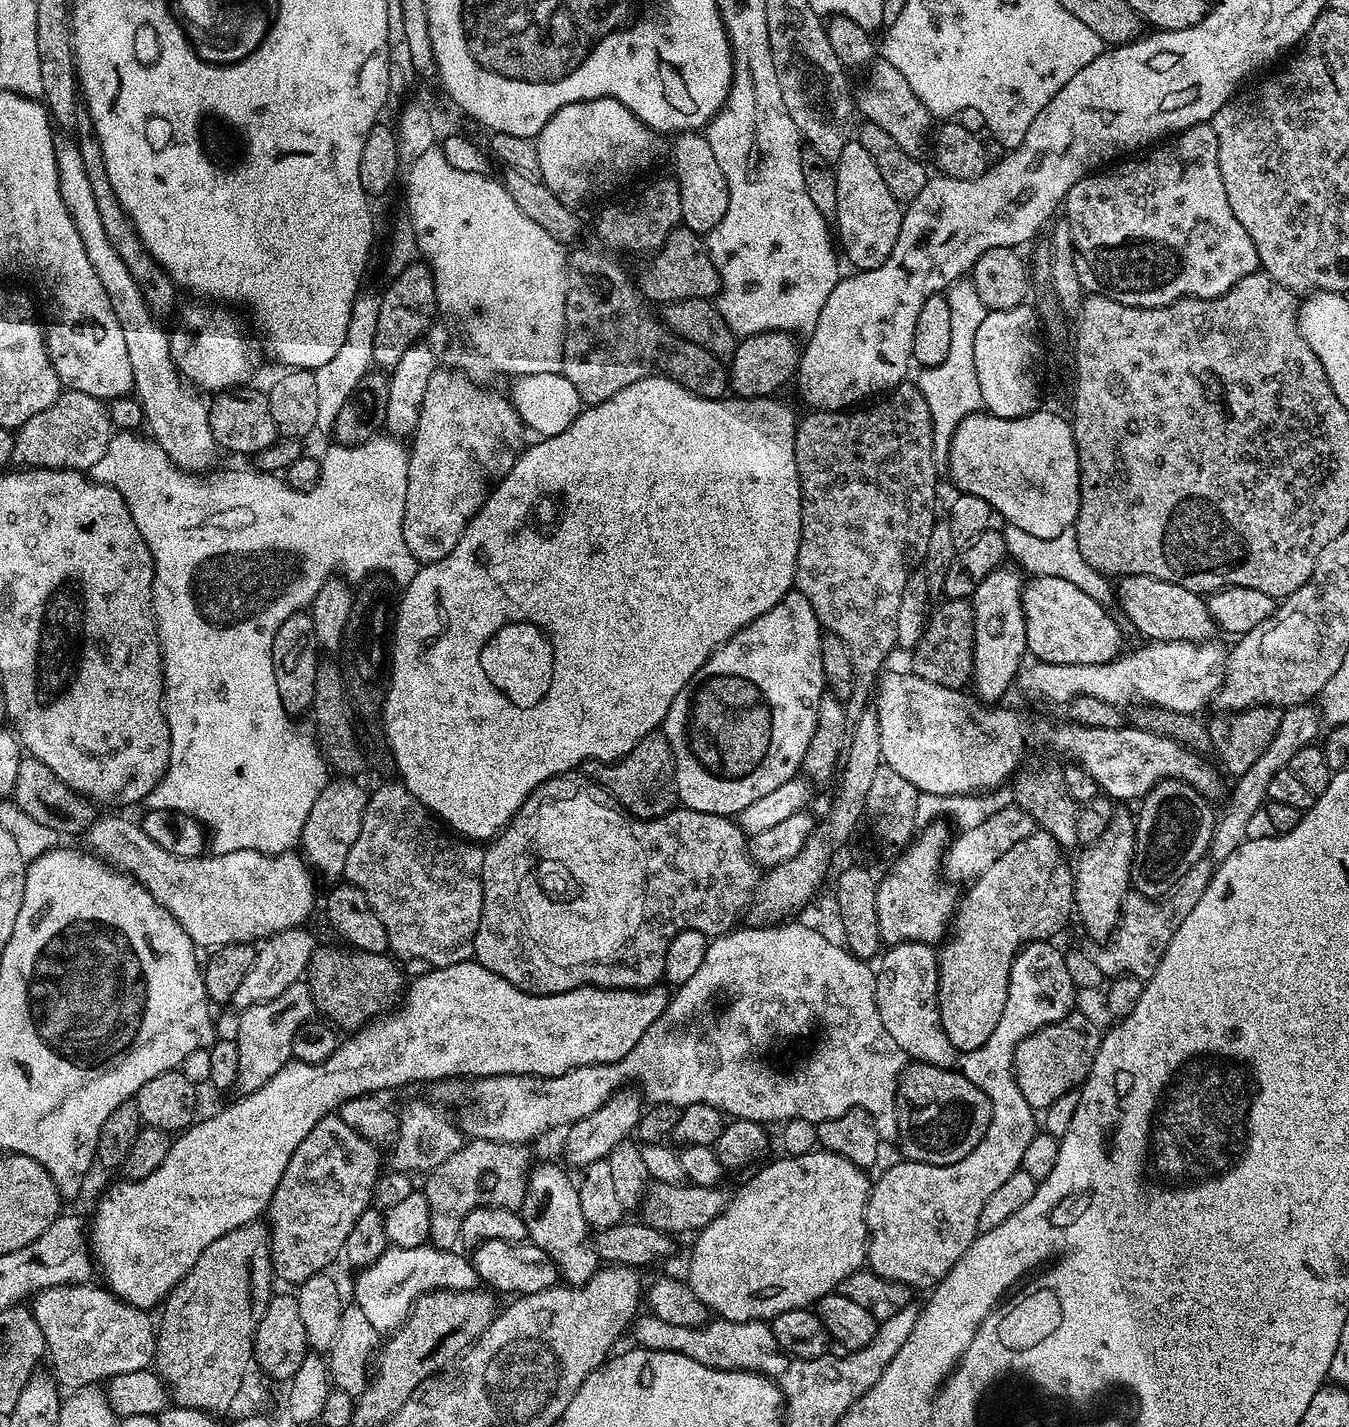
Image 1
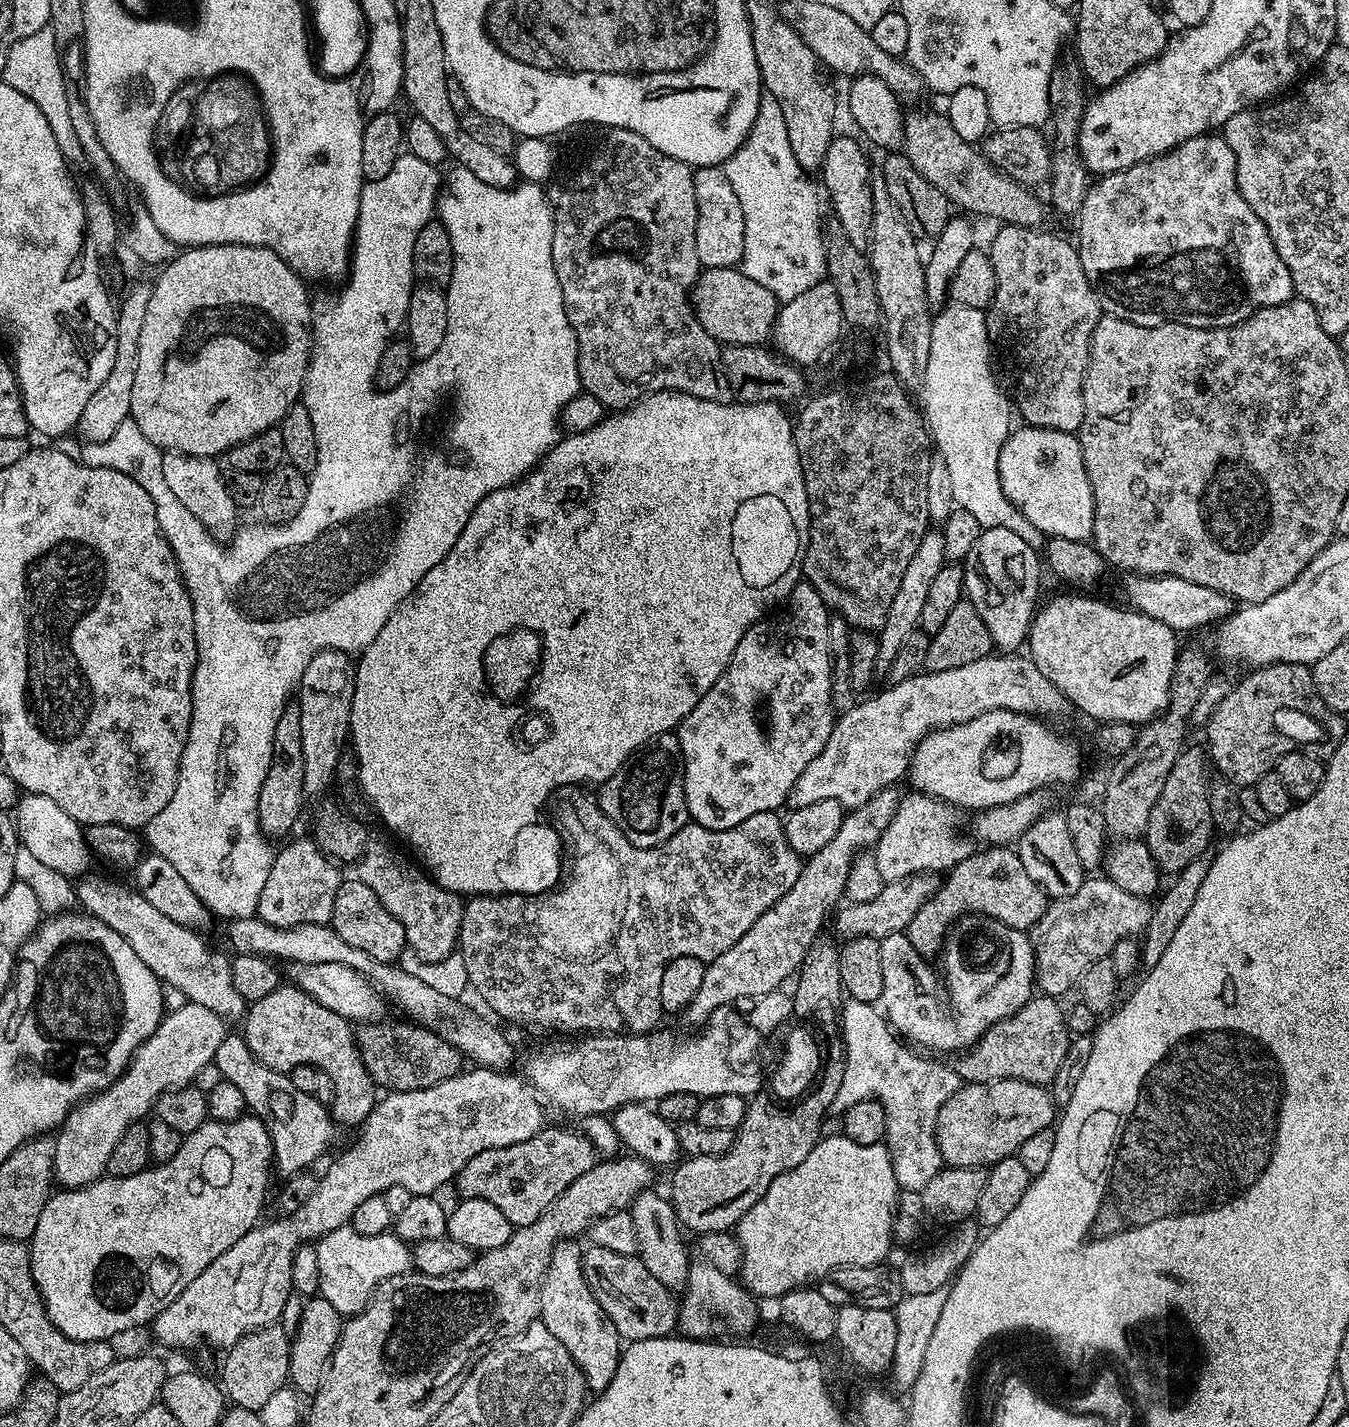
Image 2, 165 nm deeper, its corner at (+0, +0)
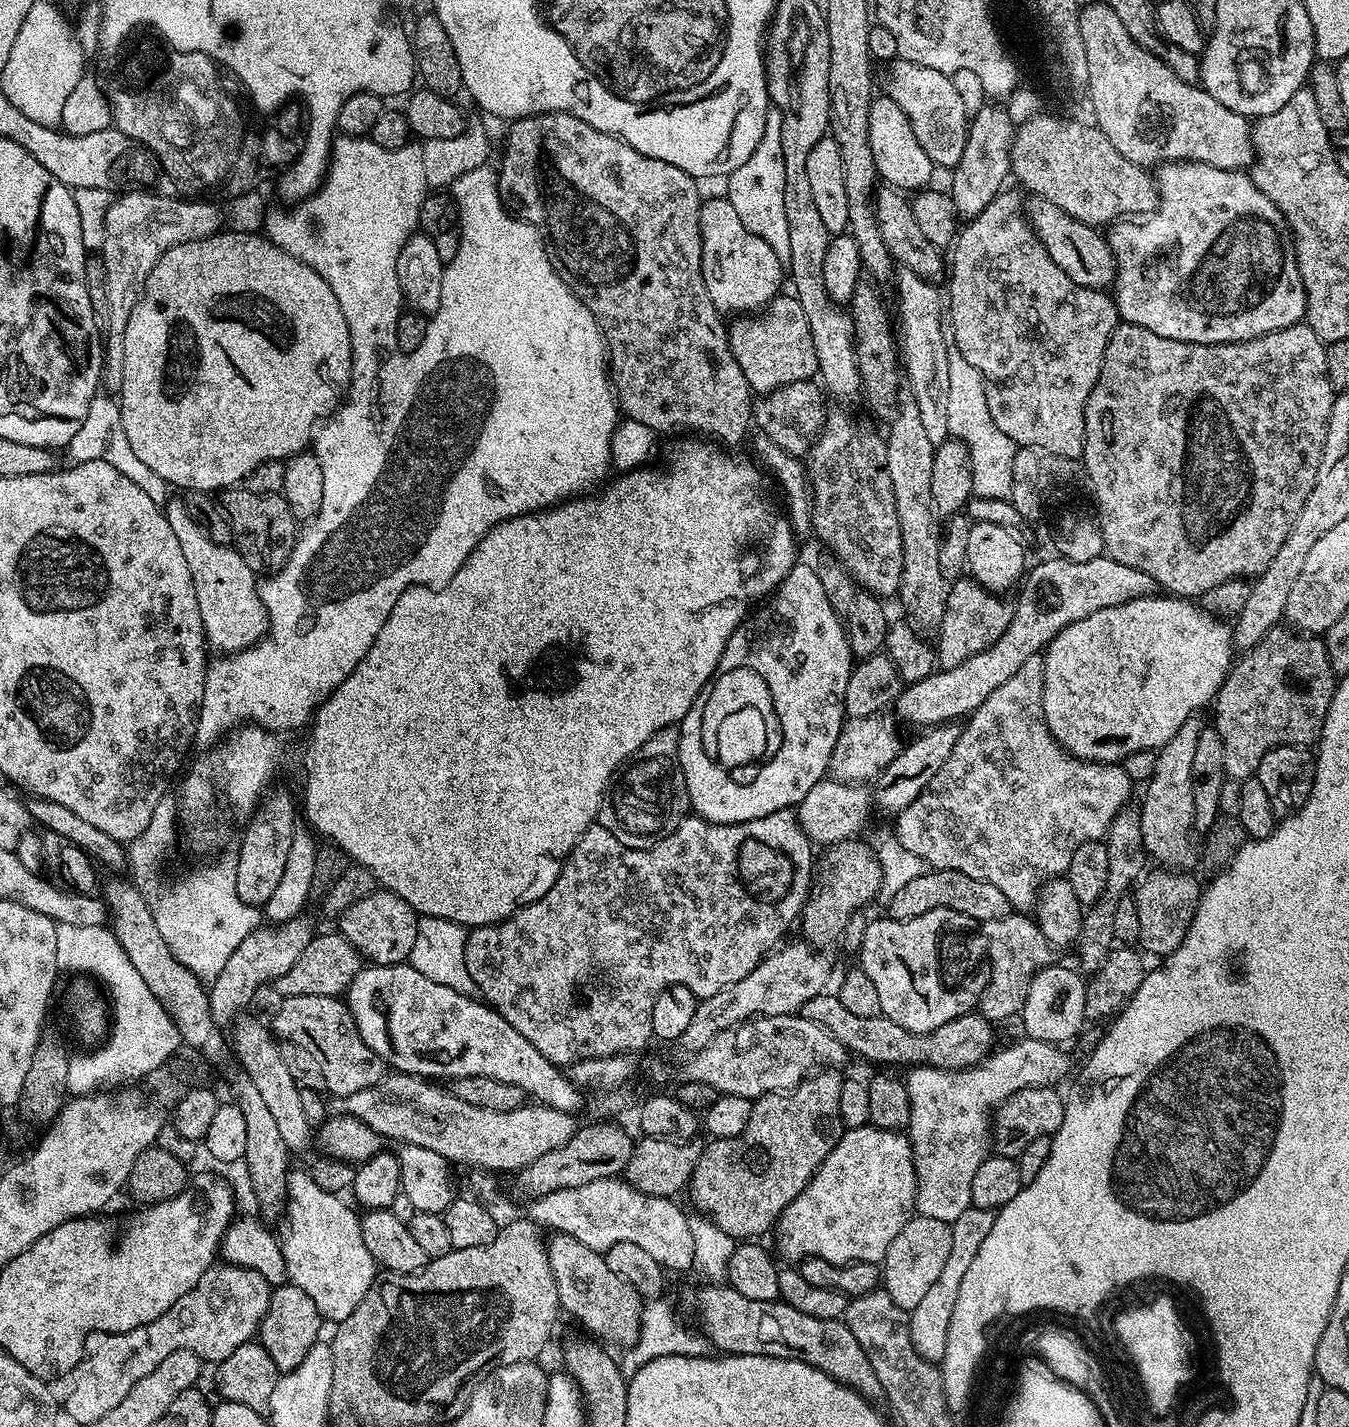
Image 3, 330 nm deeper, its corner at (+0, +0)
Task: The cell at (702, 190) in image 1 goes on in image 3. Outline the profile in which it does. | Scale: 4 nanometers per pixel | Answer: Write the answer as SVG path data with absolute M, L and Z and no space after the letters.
M723 195L701 203L700 237L702 282L706 282L706 294L710 294L710 302L714 302L720 313L759 313L781 291L780 279L786 276L782 261L758 234L750 234L742 226L742 218L738 218L734 206Z

